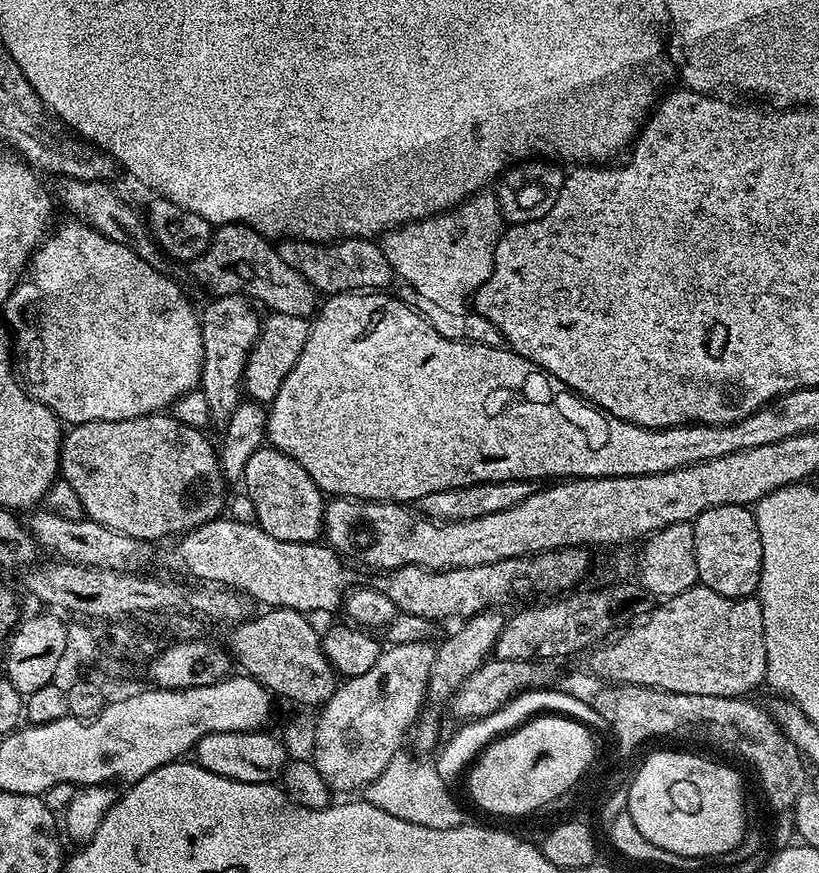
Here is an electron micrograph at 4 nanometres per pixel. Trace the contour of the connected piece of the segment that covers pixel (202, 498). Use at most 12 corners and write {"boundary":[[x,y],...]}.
{"boundary":[[171,414],[71,425],[87,519],[157,542],[217,519],[217,449]]}

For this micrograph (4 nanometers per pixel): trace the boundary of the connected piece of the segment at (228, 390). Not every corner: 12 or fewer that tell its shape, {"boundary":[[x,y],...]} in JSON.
{"boundary":[[243,296],[199,313],[198,388],[212,420],[242,401],[244,364],[262,320]]}

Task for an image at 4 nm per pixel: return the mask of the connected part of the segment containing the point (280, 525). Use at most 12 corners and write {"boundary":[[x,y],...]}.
{"boundary":[[263,446],[242,492],[278,542],[315,544],[325,493],[285,452]]}

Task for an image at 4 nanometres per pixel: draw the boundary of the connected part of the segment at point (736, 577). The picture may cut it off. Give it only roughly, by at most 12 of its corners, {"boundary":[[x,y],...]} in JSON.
{"boundary":[[707,508],[692,524],[699,583],[731,600],[762,574],[755,511]]}

